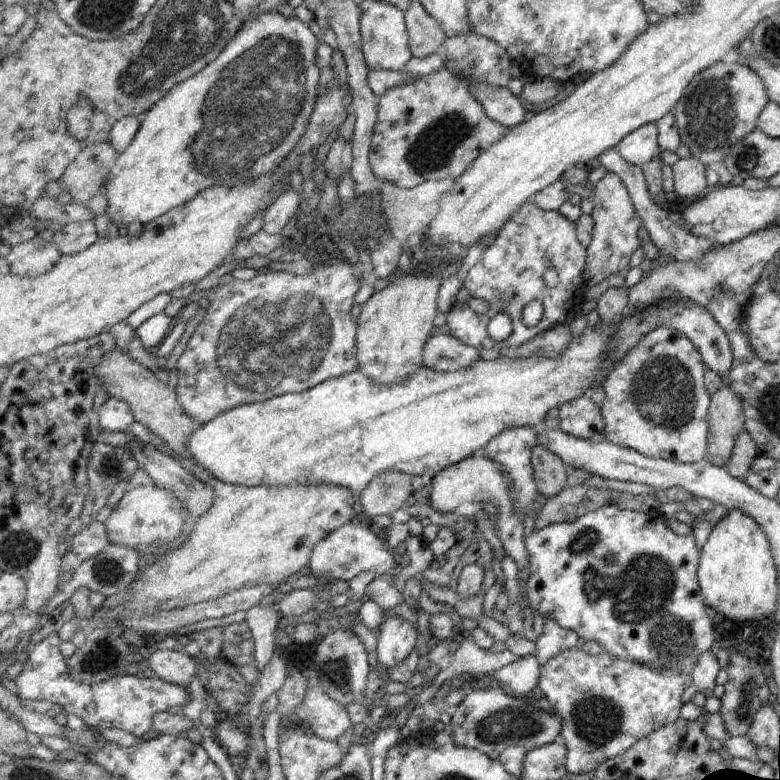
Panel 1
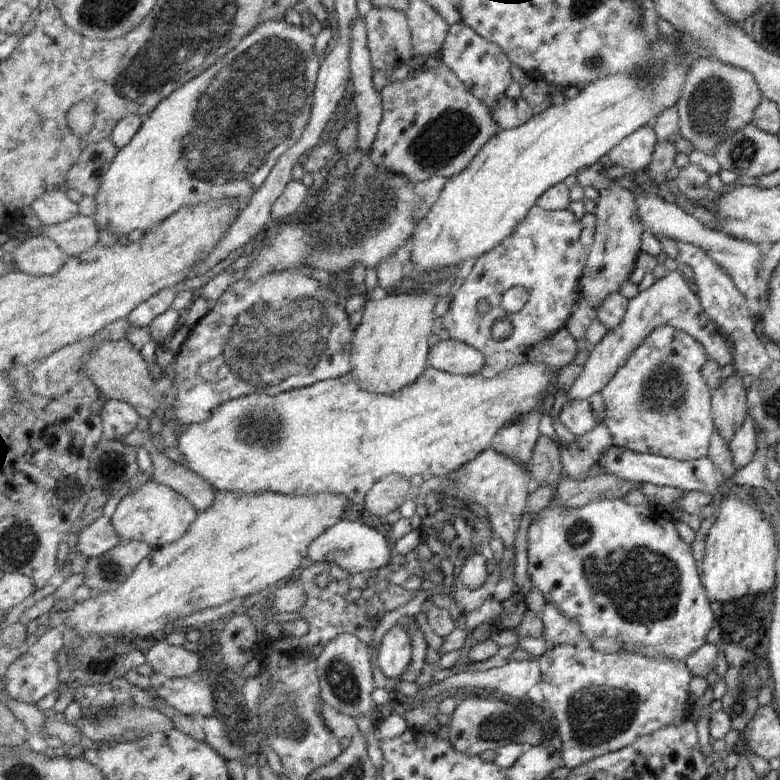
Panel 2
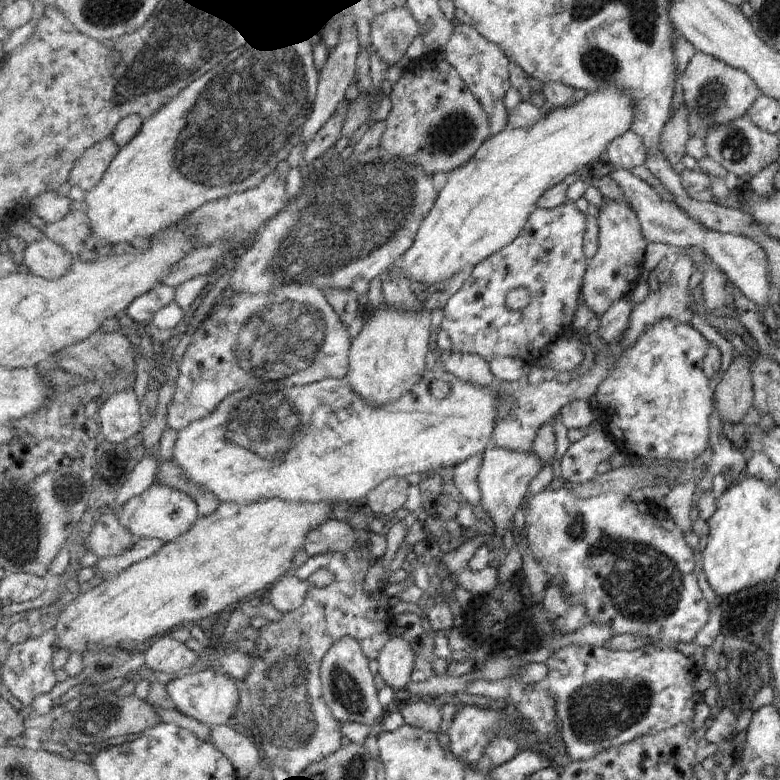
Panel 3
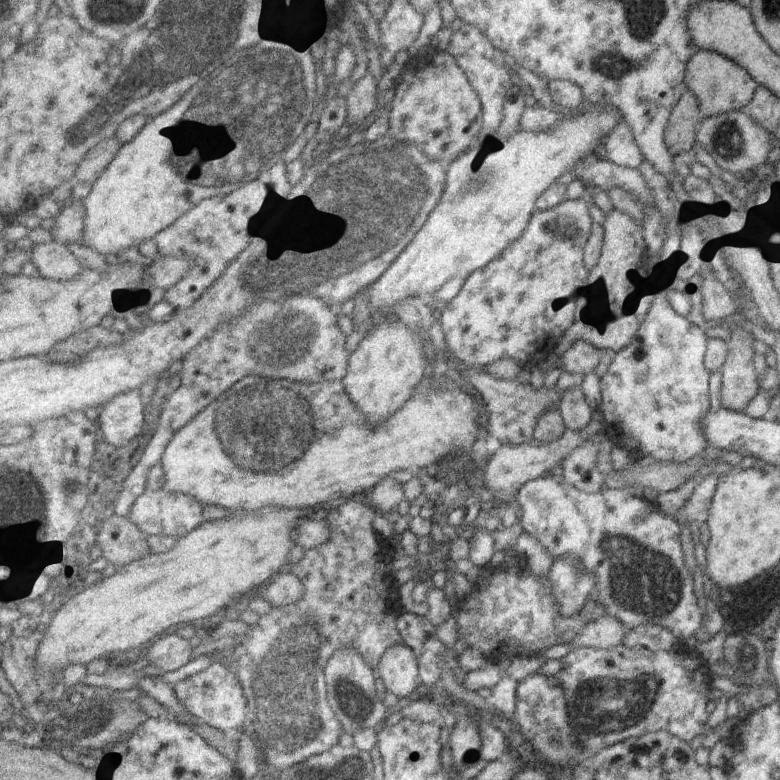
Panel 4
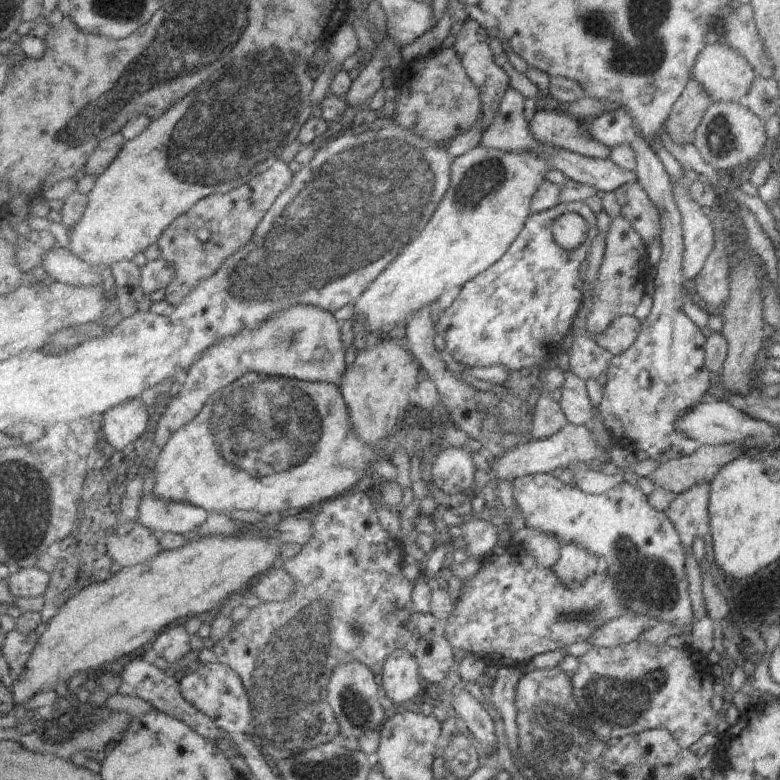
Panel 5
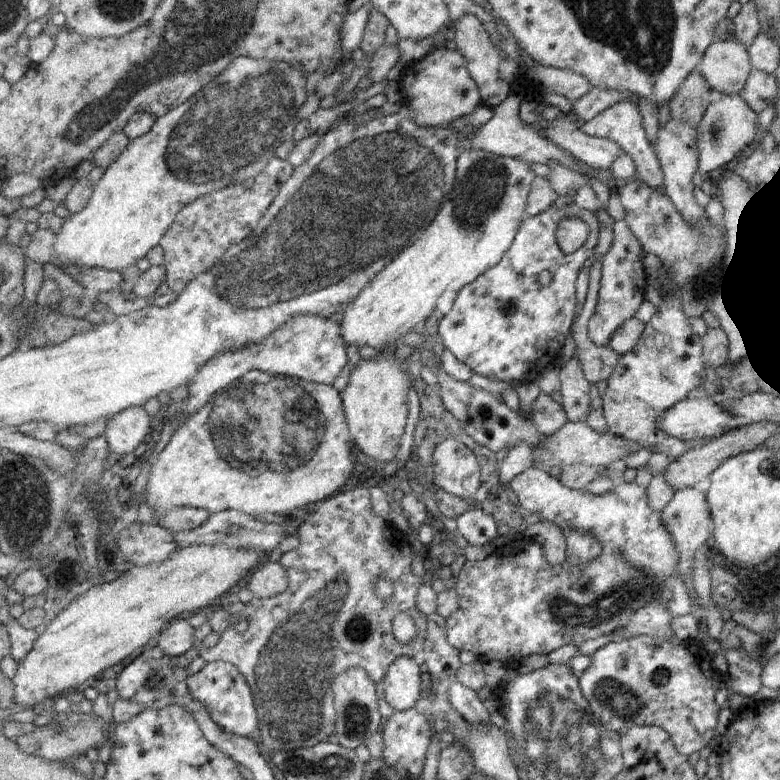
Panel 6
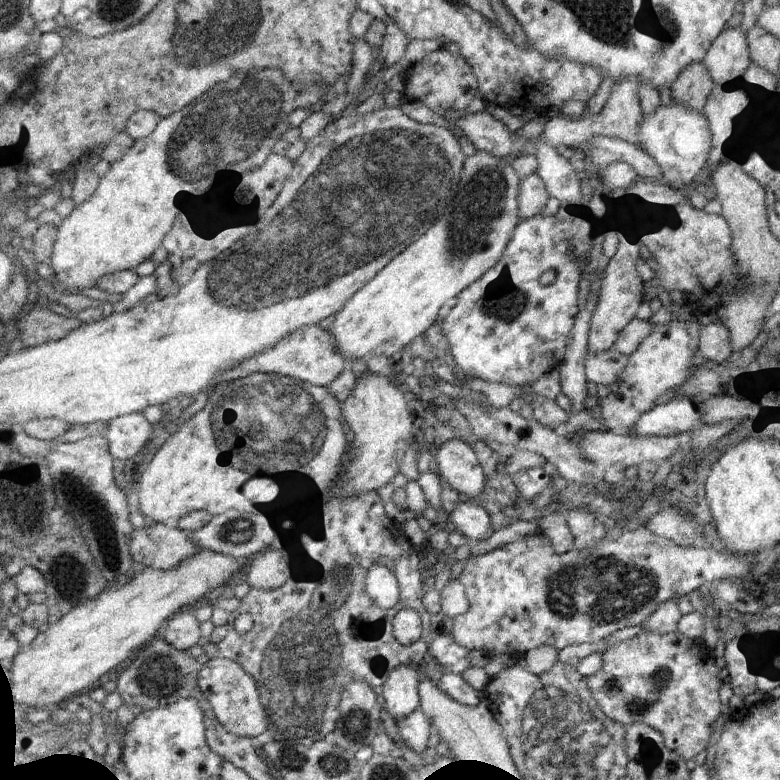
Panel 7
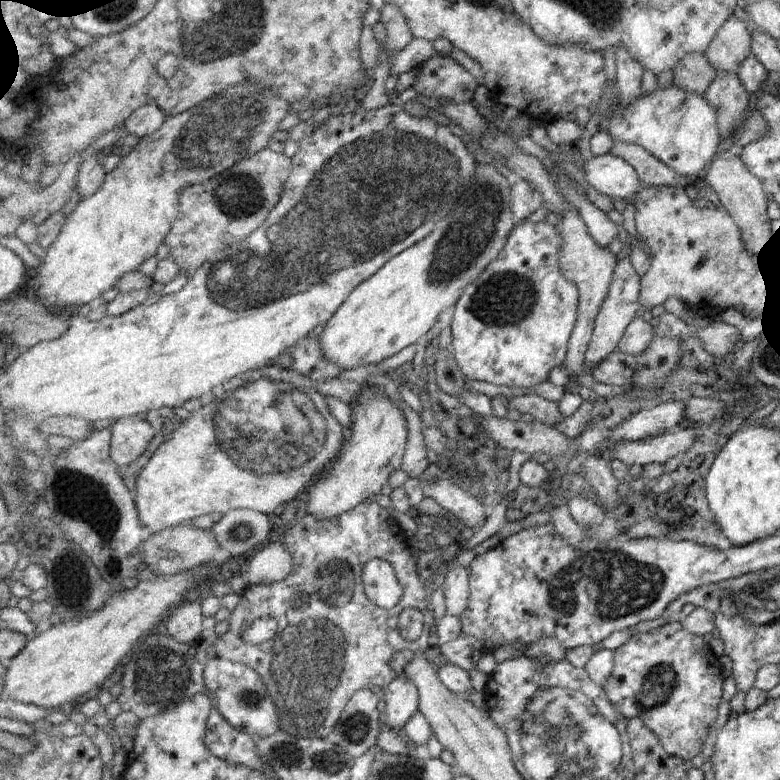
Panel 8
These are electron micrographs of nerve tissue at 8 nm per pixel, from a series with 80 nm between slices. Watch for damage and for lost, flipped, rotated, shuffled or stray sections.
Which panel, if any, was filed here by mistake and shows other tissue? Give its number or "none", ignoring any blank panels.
none

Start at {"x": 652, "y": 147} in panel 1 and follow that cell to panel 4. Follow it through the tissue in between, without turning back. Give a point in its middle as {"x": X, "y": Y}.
{"x": 622, "y": 148}

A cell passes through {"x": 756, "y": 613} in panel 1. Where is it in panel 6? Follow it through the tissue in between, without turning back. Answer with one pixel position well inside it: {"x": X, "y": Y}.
{"x": 755, "y": 499}

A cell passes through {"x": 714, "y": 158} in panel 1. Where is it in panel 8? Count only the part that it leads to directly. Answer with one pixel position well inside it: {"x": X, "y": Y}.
{"x": 731, "y": 44}

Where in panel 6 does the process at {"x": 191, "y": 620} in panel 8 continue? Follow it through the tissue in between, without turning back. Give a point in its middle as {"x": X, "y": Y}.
{"x": 178, "y": 638}

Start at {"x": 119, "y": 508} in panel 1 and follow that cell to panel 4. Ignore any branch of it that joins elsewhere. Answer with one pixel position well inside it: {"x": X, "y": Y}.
{"x": 161, "y": 512}

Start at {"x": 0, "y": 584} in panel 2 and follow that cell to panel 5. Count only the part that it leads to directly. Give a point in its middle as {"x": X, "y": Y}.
{"x": 33, "y": 582}

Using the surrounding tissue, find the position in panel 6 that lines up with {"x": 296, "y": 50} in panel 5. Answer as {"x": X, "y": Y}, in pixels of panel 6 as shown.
{"x": 296, "y": 50}

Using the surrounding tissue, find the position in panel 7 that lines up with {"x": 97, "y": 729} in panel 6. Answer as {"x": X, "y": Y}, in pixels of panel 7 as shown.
{"x": 97, "y": 729}

